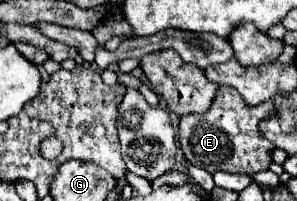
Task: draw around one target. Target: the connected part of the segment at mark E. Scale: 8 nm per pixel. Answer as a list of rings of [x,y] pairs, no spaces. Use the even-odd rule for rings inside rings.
[[[219,87],[213,105],[209,111],[201,115],[185,115],[179,123],[179,145],[183,149],[183,155],[193,165],[209,171],[211,175],[217,171],[227,173],[255,173],[265,171],[271,163],[271,151],[275,145],[271,145],[265,137],[259,135],[259,121],[269,117],[269,113],[275,111],[273,101],[265,101],[257,107],[245,105],[239,93],[231,87]]]

